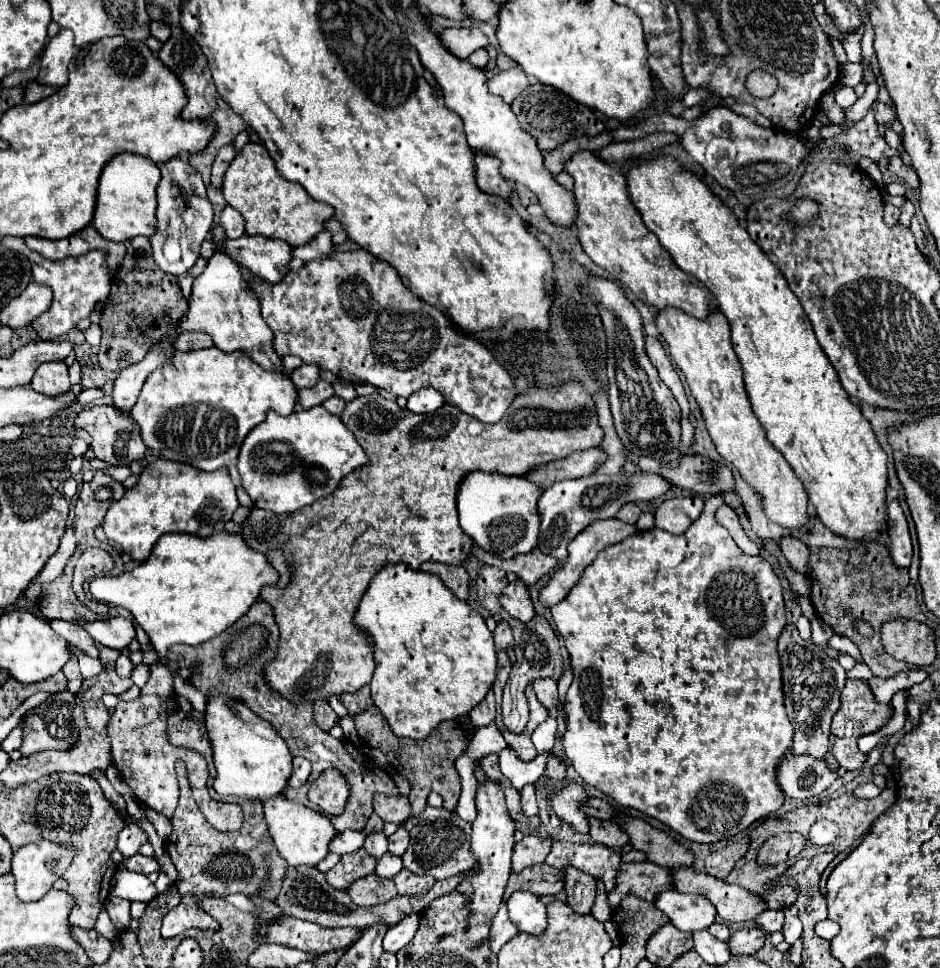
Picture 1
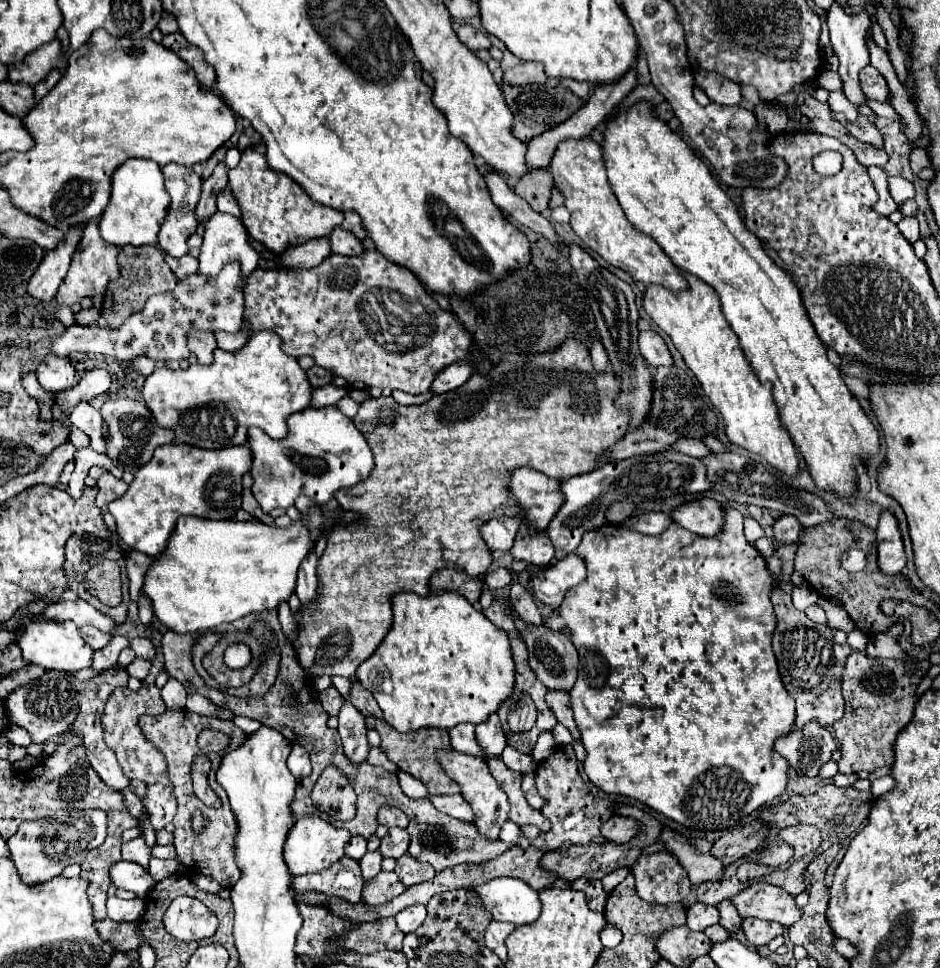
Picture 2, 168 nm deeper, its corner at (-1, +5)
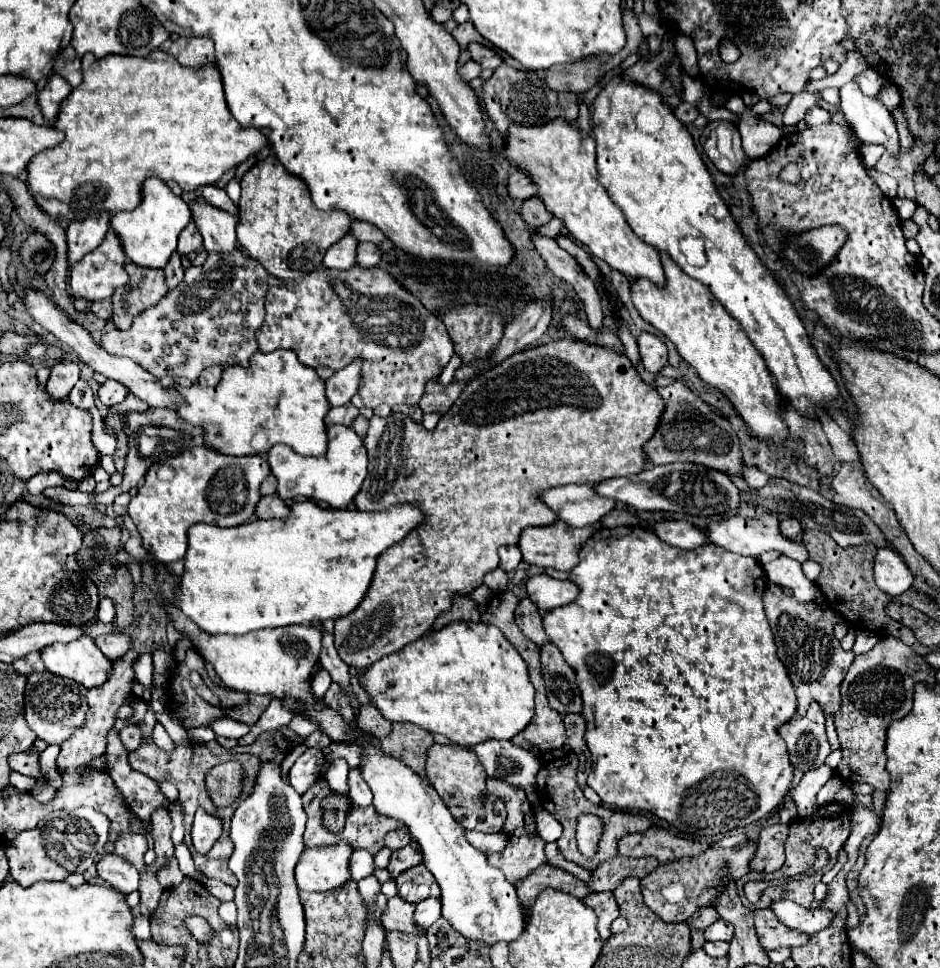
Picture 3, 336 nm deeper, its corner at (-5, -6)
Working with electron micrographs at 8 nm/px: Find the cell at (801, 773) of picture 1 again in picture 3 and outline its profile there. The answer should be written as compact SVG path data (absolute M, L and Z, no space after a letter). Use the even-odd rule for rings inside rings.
M814 701L804 717L794 715L786 725L778 727L778 733L788 745L790 761L800 771L818 769L830 755L830 743L824 727L824 713Z

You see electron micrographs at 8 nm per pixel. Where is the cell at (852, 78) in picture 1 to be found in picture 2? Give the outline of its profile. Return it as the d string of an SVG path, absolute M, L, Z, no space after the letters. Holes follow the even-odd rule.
M868 64L866 68L862 68L858 78L860 78L860 86L862 86L862 92L866 94L866 98L886 102L890 90L886 86L886 80L880 76L880 72L874 66Z

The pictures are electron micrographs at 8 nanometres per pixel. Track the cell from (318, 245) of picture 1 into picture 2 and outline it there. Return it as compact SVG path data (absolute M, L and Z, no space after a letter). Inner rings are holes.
M334 228L330 234L330 248L334 254L342 254L342 256L358 256L364 246L358 238L354 238L350 232L346 232L344 228Z

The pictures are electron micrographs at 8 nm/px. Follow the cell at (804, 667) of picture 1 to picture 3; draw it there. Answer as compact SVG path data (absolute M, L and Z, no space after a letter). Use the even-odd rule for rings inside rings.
M770 585L764 591L764 609L770 621L774 641L778 647L778 657L786 665L790 679L798 697L798 715L804 715L812 701L818 701L826 713L838 713L840 709L840 683L846 675L846 669L854 661L854 651L844 651L834 637L834 625L840 619L832 609L820 609L814 601L810 605L802 605L794 601L792 595L782 593L778 585Z

